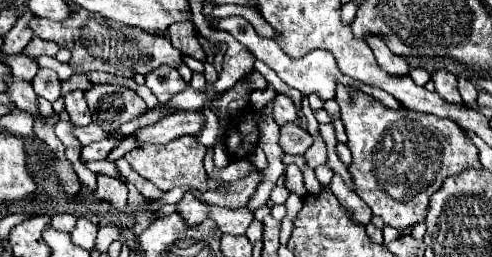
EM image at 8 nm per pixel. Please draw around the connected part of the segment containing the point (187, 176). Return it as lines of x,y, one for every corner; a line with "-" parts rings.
182,135
166,145
142,145
130,153
126,153
126,161
130,163
130,167
140,173
144,179
152,181
154,185
158,185
162,191
170,191
172,187
180,187
180,185
188,185
188,187
196,187
200,191
206,191
206,171
204,171
204,155
206,155
206,147
200,145
196,141
196,137
190,135

